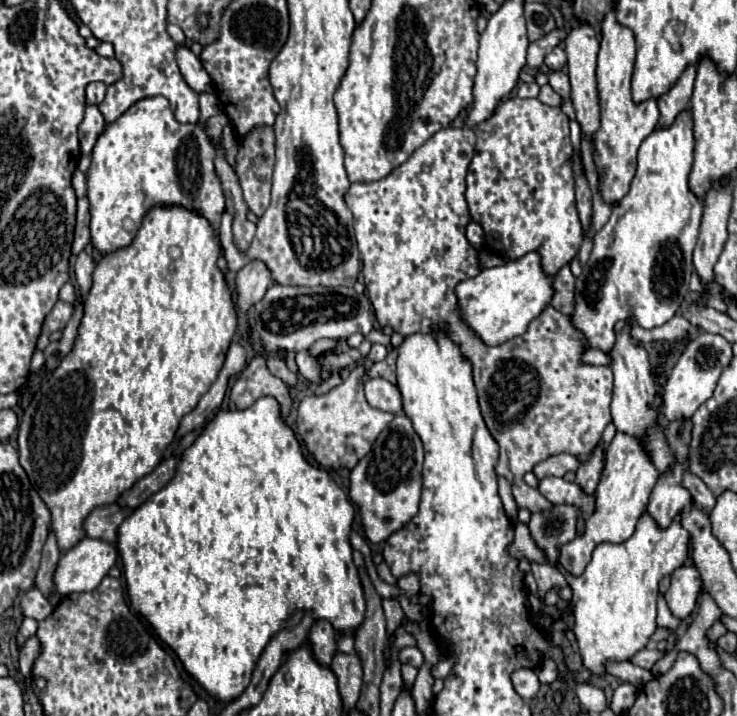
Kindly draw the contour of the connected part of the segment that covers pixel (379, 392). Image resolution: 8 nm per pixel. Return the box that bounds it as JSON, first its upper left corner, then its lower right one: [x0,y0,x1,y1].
[366,378,402,414]

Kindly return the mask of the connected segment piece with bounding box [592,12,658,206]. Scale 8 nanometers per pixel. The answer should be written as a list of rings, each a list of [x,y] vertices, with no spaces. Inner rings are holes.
[[[610,12],[604,22],[600,24],[602,42],[598,52],[598,68],[596,68],[596,80],[598,80],[598,98],[600,98],[600,130],[594,134],[594,164],[598,170],[598,182],[600,182],[600,196],[602,200],[612,206],[620,198],[624,198],[630,190],[630,182],[636,172],[636,154],[644,138],[652,134],[658,126],[658,106],[656,100],[646,100],[642,104],[632,102],[630,94],[630,78],[634,68],[634,34],[632,30],[620,26],[614,18],[614,12]]]

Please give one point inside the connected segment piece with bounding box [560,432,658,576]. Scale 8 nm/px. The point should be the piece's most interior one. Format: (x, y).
(622, 495)

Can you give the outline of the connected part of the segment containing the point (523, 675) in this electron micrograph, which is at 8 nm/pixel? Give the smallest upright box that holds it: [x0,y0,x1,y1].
[512,670,540,700]

